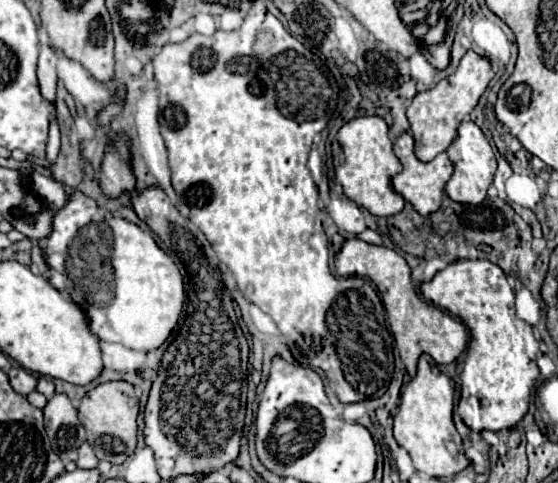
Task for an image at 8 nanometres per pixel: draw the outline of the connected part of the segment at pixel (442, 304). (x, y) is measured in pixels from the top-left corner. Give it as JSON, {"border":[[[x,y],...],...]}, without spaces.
{"border":[[[460,259],[450,263],[446,269],[438,271],[436,277],[430,283],[422,283],[420,287],[422,295],[426,301],[434,303],[440,309],[446,309],[448,313],[460,317],[466,327],[470,329],[472,341],[466,351],[466,363],[464,371],[460,375],[460,403],[457,406],[457,413],[460,413],[462,421],[474,429],[474,431],[502,431],[502,429],[512,429],[518,425],[524,415],[528,413],[528,403],[530,403],[530,391],[540,375],[540,369],[536,365],[536,359],[542,355],[540,343],[534,337],[534,331],[528,323],[522,323],[514,313],[514,291],[508,285],[508,279],[504,271],[486,259]]]}

